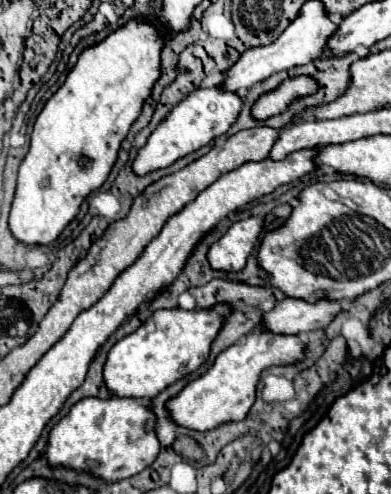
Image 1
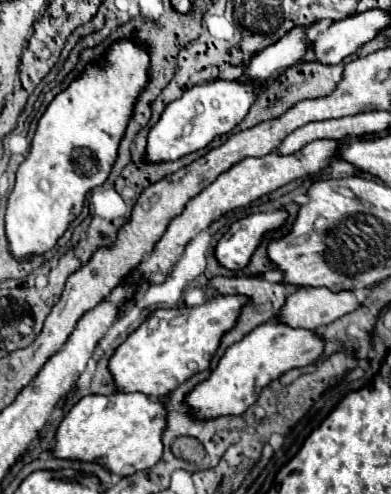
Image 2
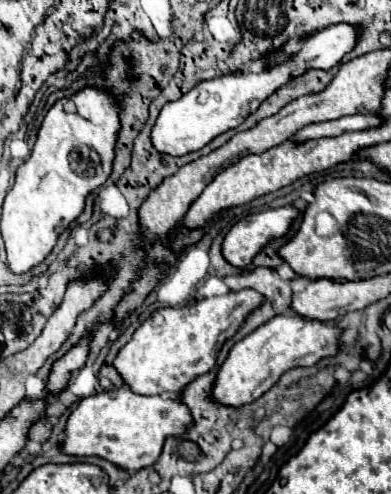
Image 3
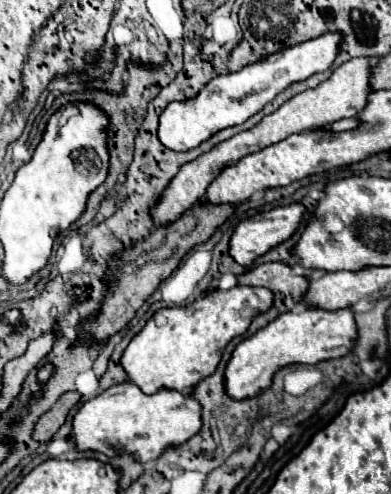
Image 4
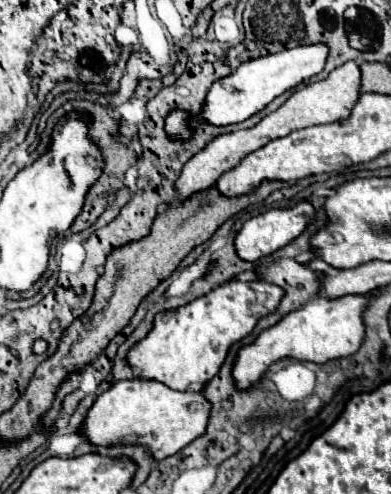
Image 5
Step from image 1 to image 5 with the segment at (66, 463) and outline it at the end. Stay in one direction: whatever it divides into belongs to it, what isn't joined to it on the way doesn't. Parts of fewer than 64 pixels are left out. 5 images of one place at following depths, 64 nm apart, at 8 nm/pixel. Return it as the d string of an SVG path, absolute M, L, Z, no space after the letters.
M120 380L100 394L88 408L80 434L96 446L144 444L154 460L176 454L194 438L206 432L210 402L200 392L178 392L154 380Z

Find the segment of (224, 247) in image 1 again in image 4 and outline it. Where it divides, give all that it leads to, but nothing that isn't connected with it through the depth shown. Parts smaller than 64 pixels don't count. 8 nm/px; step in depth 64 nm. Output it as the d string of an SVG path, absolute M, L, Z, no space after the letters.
M288 204L288 206L278 206L278 208L272 208L268 212L260 212L252 218L246 218L242 220L232 236L230 236L230 244L228 244L228 252L232 256L234 262L238 262L240 266L252 266L252 262L262 256L264 252L268 252L270 248L278 246L280 242L288 240L294 230L298 228L300 220L302 220L302 214L304 214L304 206L302 204Z

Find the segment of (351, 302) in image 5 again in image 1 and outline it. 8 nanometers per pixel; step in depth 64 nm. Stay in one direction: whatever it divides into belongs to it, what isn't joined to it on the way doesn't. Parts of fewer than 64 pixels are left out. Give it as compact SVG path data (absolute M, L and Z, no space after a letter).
M252 330L244 340L246 342L232 344L218 354L214 364L202 376L190 380L172 400L168 400L168 412L172 412L172 420L176 420L176 424L198 432L210 432L220 424L244 420L252 408L252 402L256 400L256 382L260 372L274 364L294 364L304 358L304 346L296 336Z

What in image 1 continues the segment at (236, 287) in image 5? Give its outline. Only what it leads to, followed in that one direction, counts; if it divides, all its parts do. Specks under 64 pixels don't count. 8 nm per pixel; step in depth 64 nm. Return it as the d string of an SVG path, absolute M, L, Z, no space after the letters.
M214 306L210 310L156 310L136 332L116 342L104 364L104 384L112 396L120 398L154 398L172 382L200 368L216 338L228 306Z

